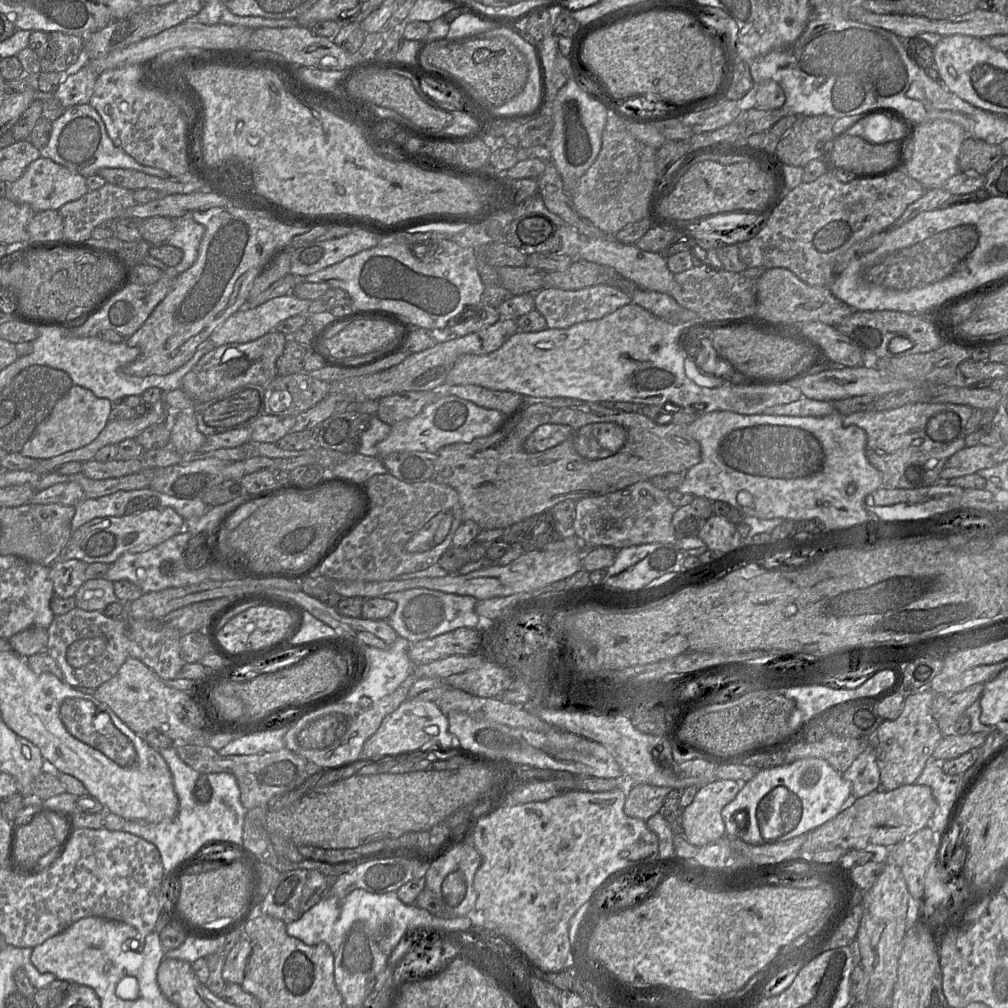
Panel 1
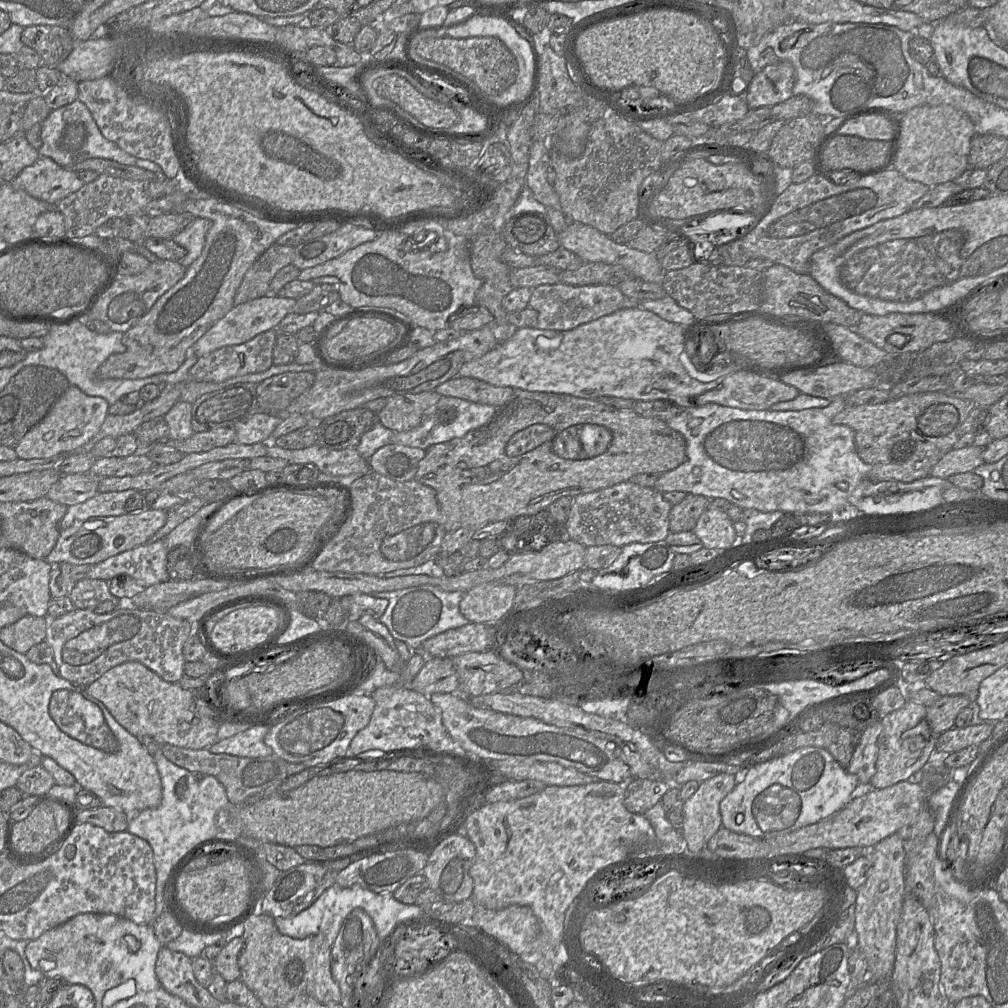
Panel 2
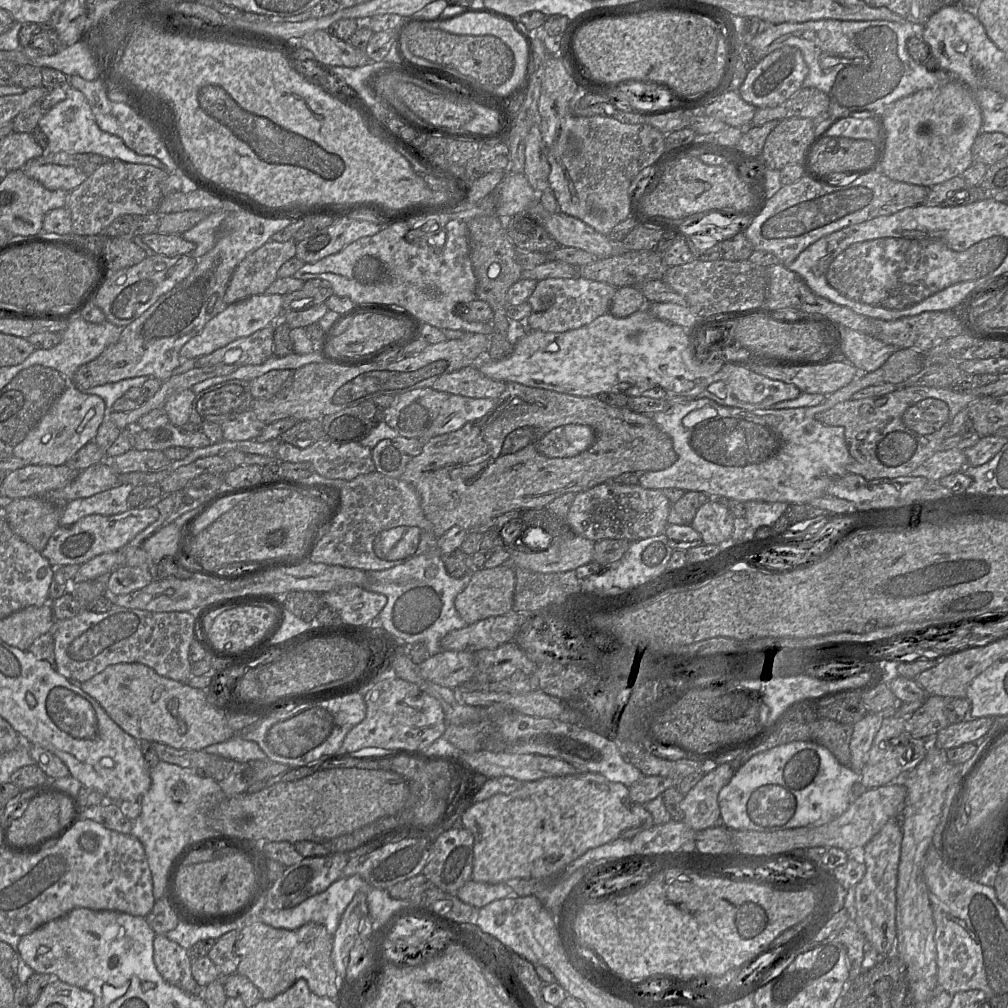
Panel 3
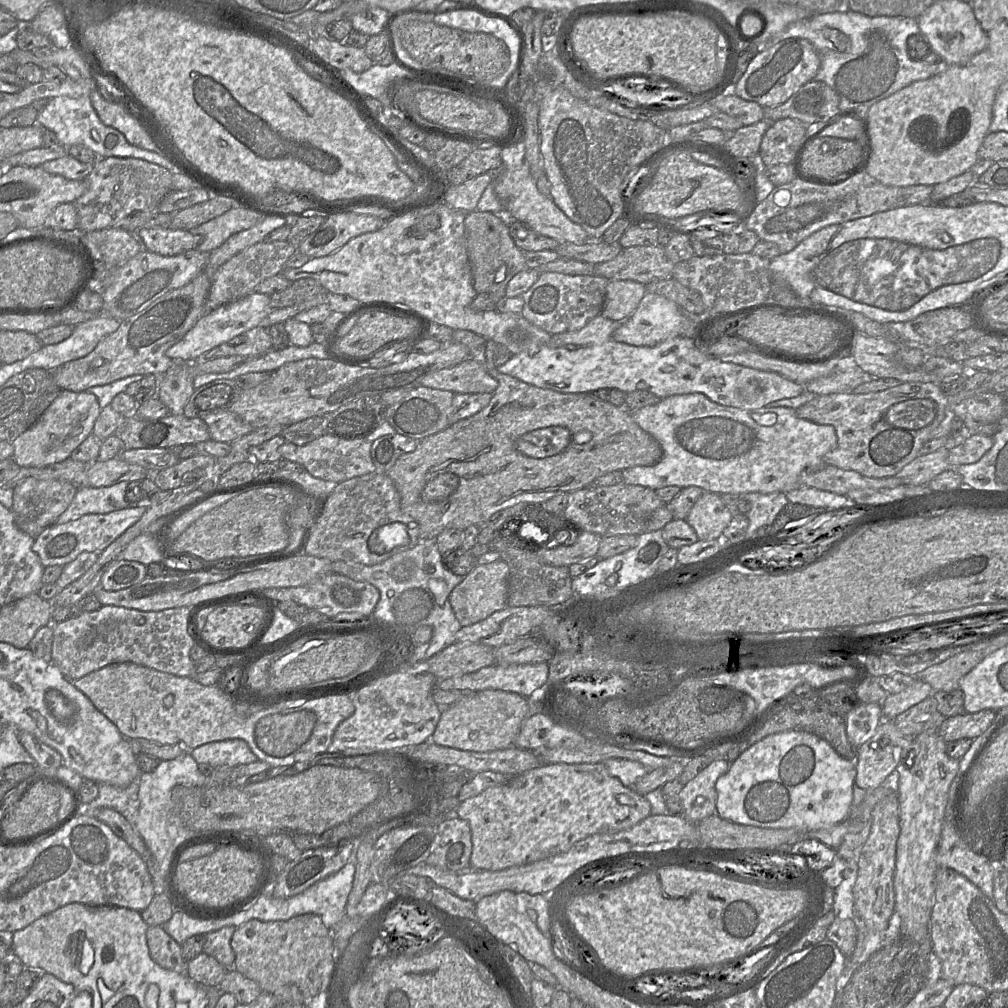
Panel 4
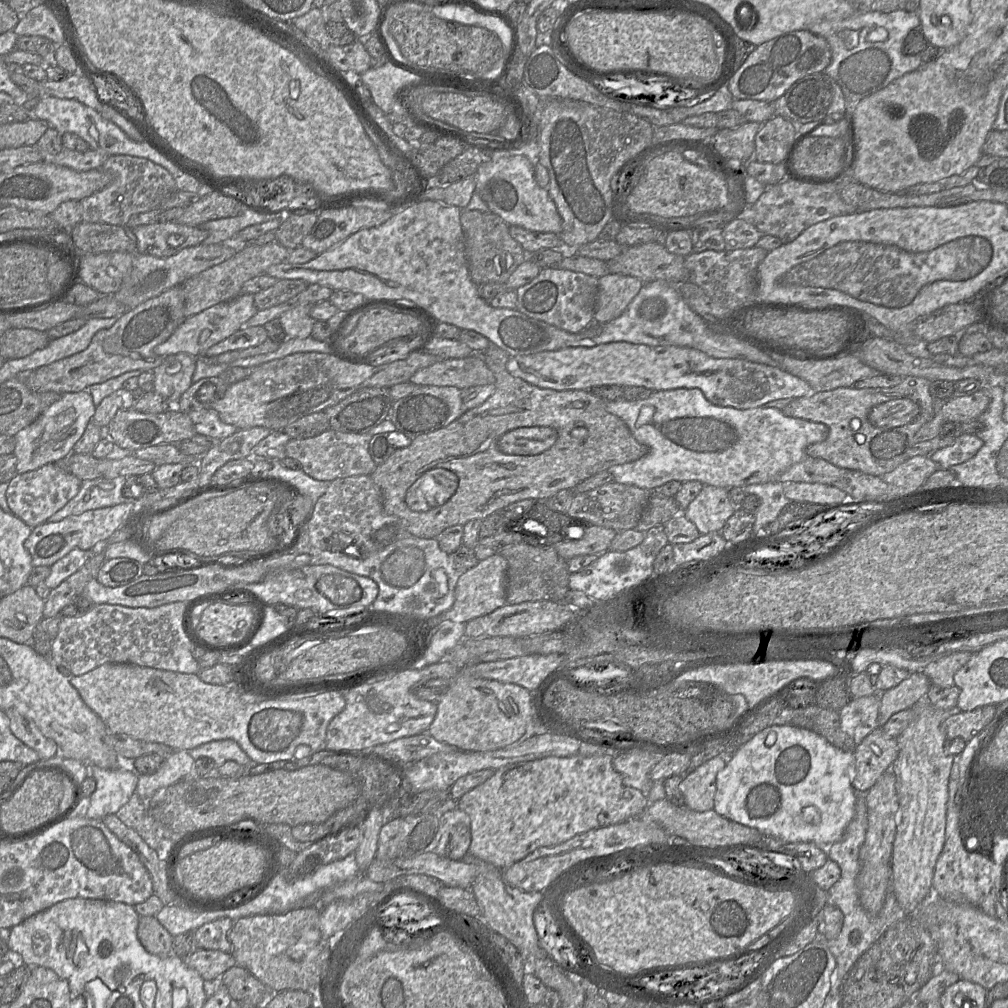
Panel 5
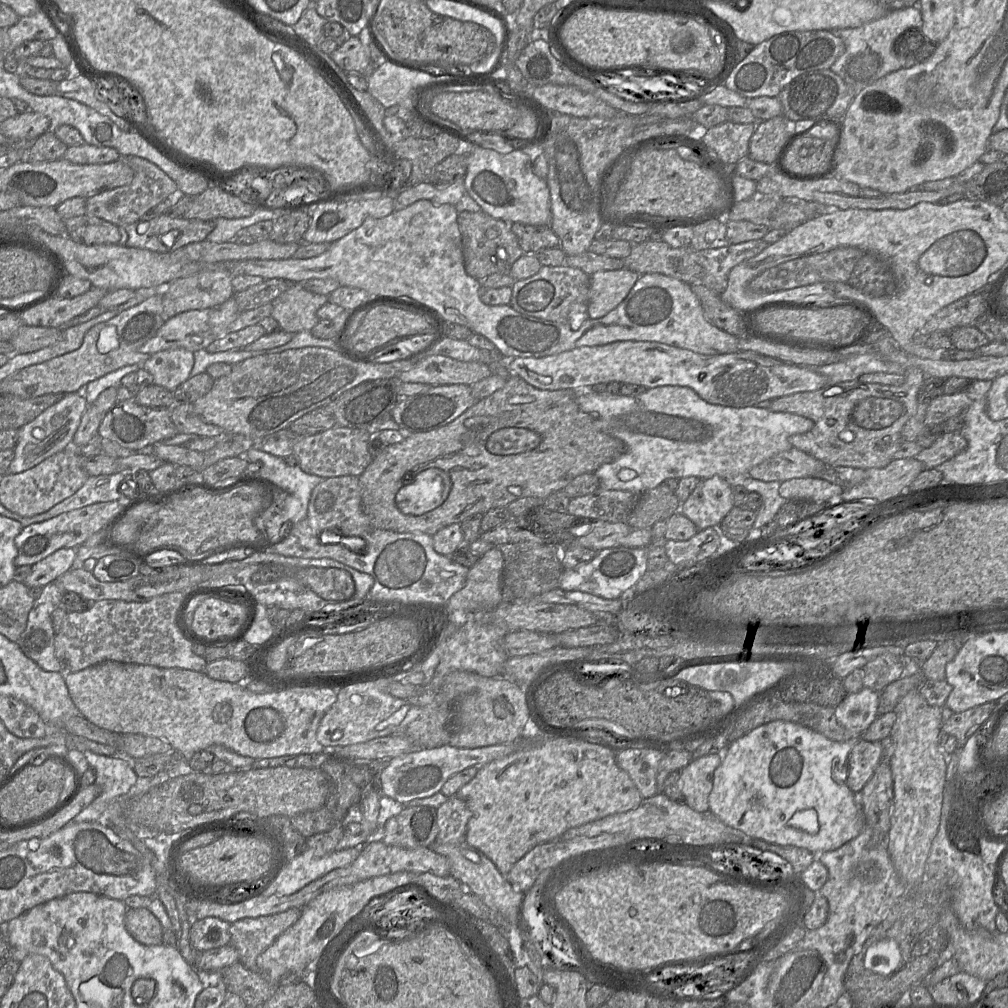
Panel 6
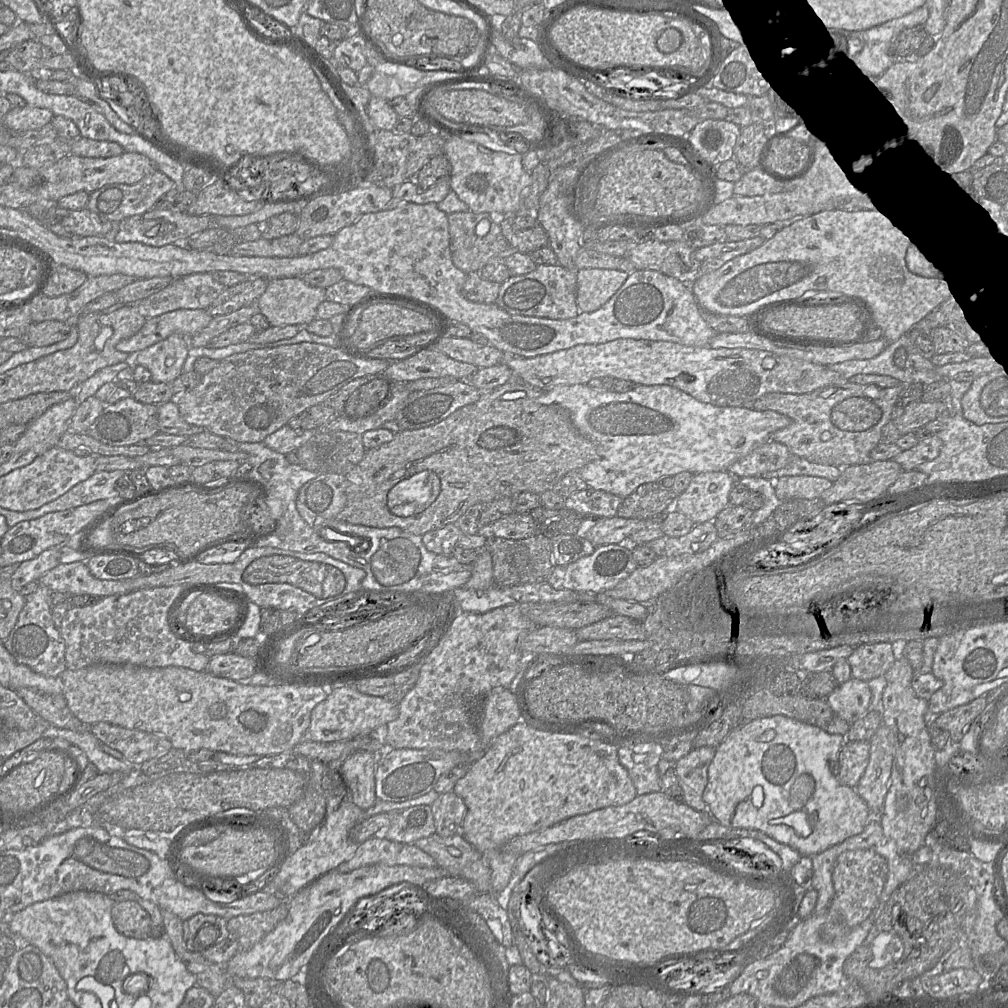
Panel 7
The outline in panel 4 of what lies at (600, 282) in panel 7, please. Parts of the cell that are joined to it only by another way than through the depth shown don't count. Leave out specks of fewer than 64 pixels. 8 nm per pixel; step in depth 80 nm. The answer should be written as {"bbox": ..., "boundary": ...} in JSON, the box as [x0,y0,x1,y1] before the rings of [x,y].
{"bbox":[600,280,646,321],"boundary":[[[609,280],[600,315],[613,321],[624,321],[637,309],[646,293],[646,285],[640,282]]]}

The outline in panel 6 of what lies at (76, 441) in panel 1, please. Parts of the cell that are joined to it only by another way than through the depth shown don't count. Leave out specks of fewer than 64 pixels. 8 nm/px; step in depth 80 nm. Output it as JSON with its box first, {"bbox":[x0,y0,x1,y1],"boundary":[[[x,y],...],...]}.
{"bbox":[7,385,88,474],"boundary":[[[86,385],[81,386],[75,393],[64,394],[58,402],[18,429],[18,441],[14,447],[14,459],[9,465],[7,474],[26,471],[53,454],[71,446],[81,417],[88,407],[85,389]]]}

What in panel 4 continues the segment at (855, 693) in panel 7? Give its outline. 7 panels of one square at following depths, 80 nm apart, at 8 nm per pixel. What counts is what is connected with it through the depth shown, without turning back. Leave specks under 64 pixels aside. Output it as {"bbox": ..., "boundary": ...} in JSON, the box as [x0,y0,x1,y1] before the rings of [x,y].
{"bbox":[844,702,884,748],"boundary":[[[861,702],[844,717],[844,720],[848,740],[855,748],[872,738],[879,724],[884,721],[880,704]]]}

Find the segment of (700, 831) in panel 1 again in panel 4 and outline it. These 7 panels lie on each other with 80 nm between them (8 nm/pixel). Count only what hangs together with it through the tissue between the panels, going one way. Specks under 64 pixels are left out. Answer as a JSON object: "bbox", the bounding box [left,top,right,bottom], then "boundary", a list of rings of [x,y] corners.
{"bbox":[681,760,730,821],"boundary":[[[716,760],[703,769],[681,790],[682,814],[688,821],[699,821],[716,814],[717,792],[715,788],[719,777],[728,772],[730,764]]]}

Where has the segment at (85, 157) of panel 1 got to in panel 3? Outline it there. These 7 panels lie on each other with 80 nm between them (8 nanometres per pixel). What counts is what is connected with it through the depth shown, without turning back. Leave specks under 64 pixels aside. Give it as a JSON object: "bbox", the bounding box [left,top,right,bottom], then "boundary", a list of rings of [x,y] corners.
{"bbox":[38,84,167,172],"boundary":[[[69,84],[67,85],[66,98],[42,116],[38,128],[48,138],[48,145],[44,149],[45,153],[94,153],[128,163],[151,165],[167,172],[166,166],[156,157],[140,155],[128,148],[120,137],[101,130],[85,95]]]}

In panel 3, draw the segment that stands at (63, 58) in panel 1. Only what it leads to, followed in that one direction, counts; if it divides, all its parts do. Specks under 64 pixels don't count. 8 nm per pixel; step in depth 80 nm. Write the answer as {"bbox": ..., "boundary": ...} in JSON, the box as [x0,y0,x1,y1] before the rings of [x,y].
{"bbox":[18,23,68,55],"boundary":[[[23,23],[18,37],[21,47],[40,49],[44,55],[53,55],[68,47],[59,39],[55,30],[46,24]]]}

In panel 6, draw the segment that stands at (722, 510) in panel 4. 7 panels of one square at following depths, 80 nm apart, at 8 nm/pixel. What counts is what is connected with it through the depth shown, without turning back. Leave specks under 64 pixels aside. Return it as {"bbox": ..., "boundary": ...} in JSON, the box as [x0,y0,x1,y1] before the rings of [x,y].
{"bbox":[679,477,734,530],"boundary":[[[722,477],[701,479],[679,512],[690,519],[698,530],[718,527],[734,507],[732,483]]]}

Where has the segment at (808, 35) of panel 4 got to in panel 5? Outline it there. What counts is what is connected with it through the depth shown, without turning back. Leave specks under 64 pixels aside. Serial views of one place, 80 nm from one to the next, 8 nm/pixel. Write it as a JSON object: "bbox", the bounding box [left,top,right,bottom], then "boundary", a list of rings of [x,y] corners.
{"bbox":[808,10,923,115],"boundary":[[[896,10],[890,13],[855,11],[855,14],[848,19],[816,22],[809,27],[808,31],[825,38],[831,48],[832,61],[823,72],[840,86],[849,106],[849,115],[862,99],[885,88],[897,78],[921,67],[923,63],[918,55],[903,53],[903,43],[906,36],[912,30],[919,29],[919,27],[918,12],[904,10]]]}

